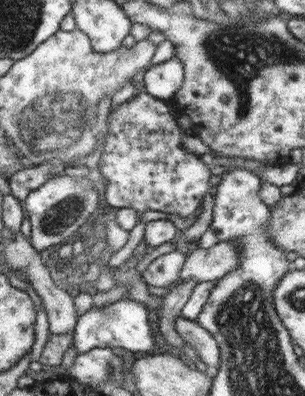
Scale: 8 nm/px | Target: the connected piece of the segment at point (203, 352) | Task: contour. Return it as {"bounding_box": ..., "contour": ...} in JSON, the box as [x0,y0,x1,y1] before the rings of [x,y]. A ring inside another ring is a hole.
{"bounding_box":[175,316,219,368],"contour":[[[179,316],[175,319],[175,333],[179,334],[182,341],[190,345],[197,353],[197,357],[207,366],[218,368],[219,348],[205,329],[194,321],[189,321]]]}

